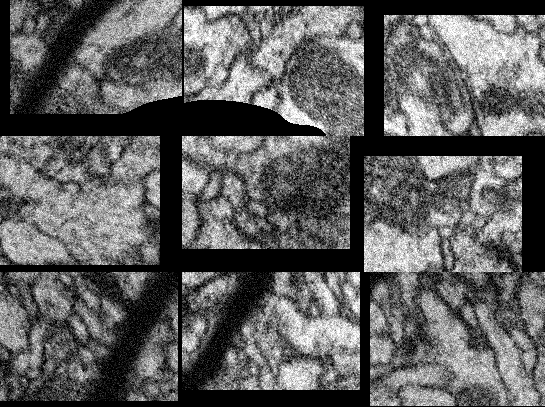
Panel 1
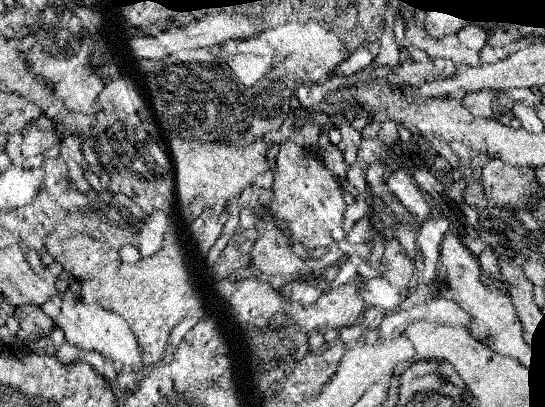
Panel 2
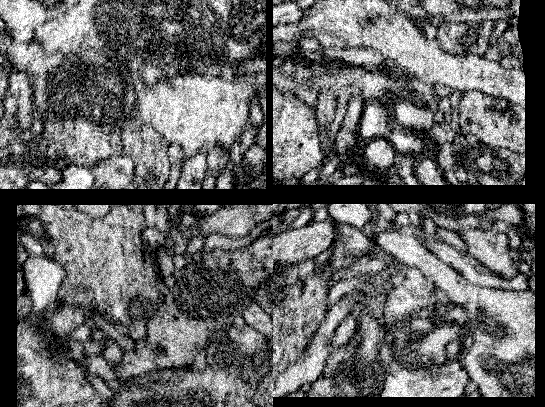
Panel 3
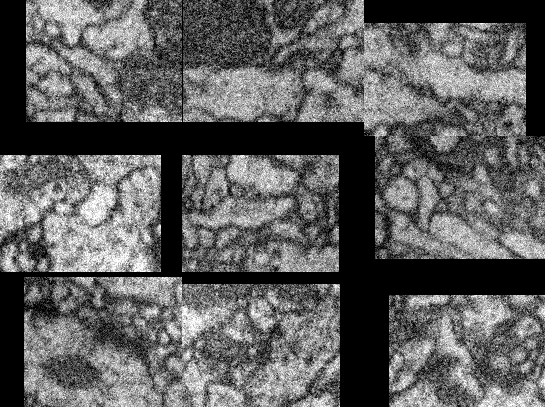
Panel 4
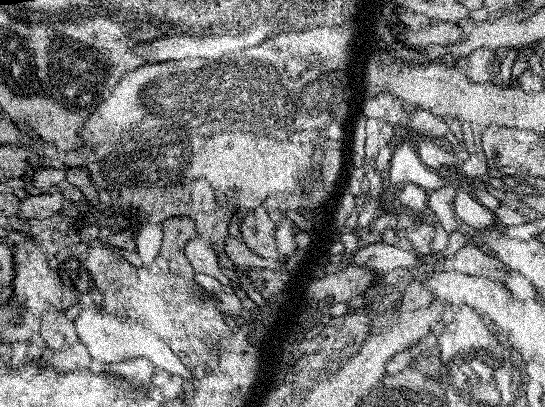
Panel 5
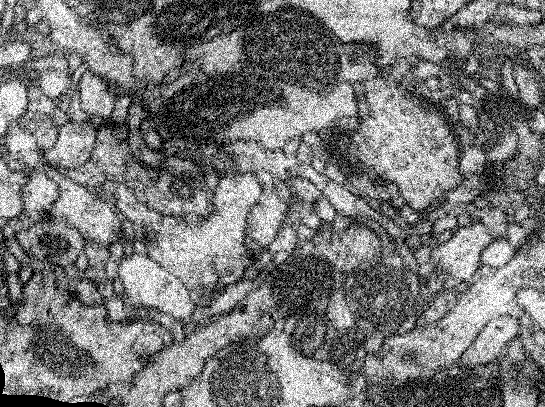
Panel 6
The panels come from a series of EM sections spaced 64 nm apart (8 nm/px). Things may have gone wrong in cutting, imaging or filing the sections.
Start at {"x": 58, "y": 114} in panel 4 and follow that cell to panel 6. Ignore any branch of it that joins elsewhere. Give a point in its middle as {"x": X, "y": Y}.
{"x": 76, "y": 141}

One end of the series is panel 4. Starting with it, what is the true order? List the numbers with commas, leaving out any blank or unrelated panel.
4, 3, 5, 2, 1, 6

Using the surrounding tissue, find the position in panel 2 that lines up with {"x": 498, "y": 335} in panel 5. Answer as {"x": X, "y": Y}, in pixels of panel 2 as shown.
{"x": 459, "y": 375}

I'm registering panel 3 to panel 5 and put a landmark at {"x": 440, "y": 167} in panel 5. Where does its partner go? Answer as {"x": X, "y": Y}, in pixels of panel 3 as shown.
{"x": 412, "y": 127}

